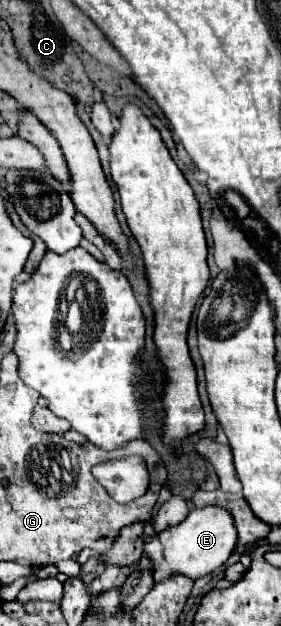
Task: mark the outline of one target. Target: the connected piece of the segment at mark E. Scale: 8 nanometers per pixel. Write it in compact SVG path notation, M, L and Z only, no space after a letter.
M215 505L215 507L201 507L189 511L183 523L165 529L155 539L149 539L145 543L145 553L153 561L155 581L165 579L173 573L183 573L191 579L197 579L221 567L233 553L235 543L237 543L237 529L235 529L235 521L231 521L231 511L223 509L221 505Z

